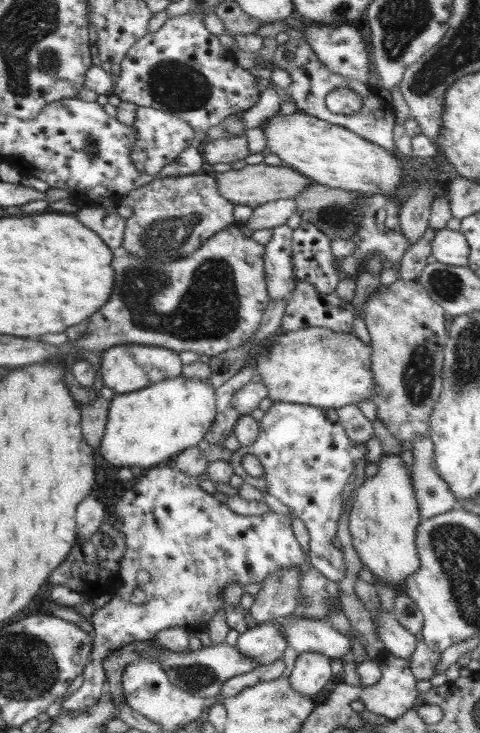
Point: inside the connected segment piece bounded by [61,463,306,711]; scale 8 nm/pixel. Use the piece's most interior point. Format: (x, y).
(183, 547)

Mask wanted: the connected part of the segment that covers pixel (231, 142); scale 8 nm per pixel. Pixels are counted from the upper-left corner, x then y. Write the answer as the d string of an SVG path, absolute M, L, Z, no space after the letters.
M244 133L231 138L208 139L203 145L202 158L212 165L218 162L232 164L237 160L244 160L250 154Z

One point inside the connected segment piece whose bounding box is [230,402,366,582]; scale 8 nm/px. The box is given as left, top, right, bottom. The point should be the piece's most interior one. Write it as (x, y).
(307, 458)

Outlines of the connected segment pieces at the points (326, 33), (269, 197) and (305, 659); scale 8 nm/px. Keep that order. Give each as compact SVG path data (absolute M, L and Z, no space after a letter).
M348 24L340 26L313 25L302 33L306 36L304 40L314 49L314 53L318 55L322 64L334 73L346 76L348 79L356 79L368 85L369 73L372 70L369 41L362 38L357 28Z
M264 162L255 165L248 164L242 169L230 169L226 172L216 173L215 178L220 196L224 196L228 202L232 202L234 205L242 204L242 206L252 209L281 198L293 199L313 182L304 174L300 174L297 170L284 164L270 165Z
M316 652L299 653L288 682L300 696L313 698L326 684L334 682L331 660Z

